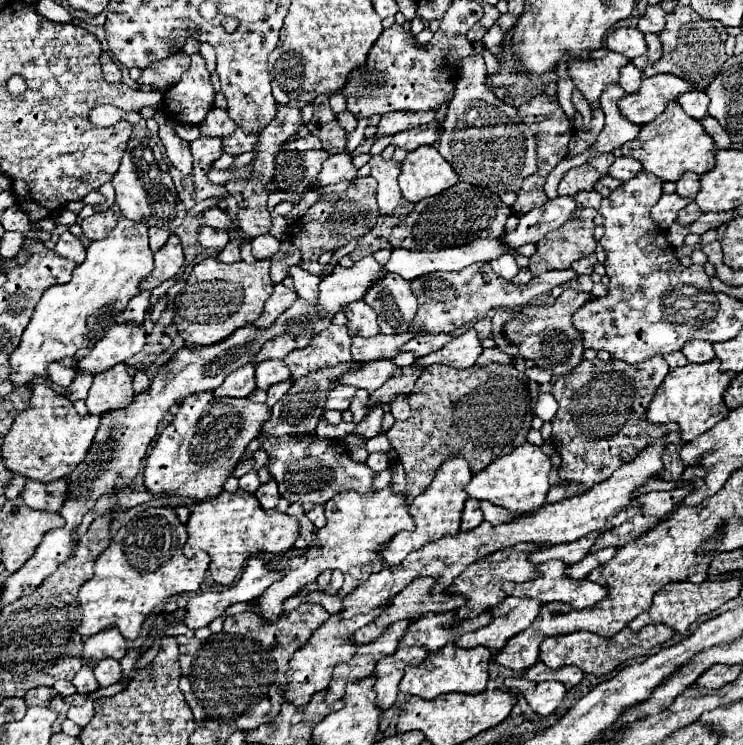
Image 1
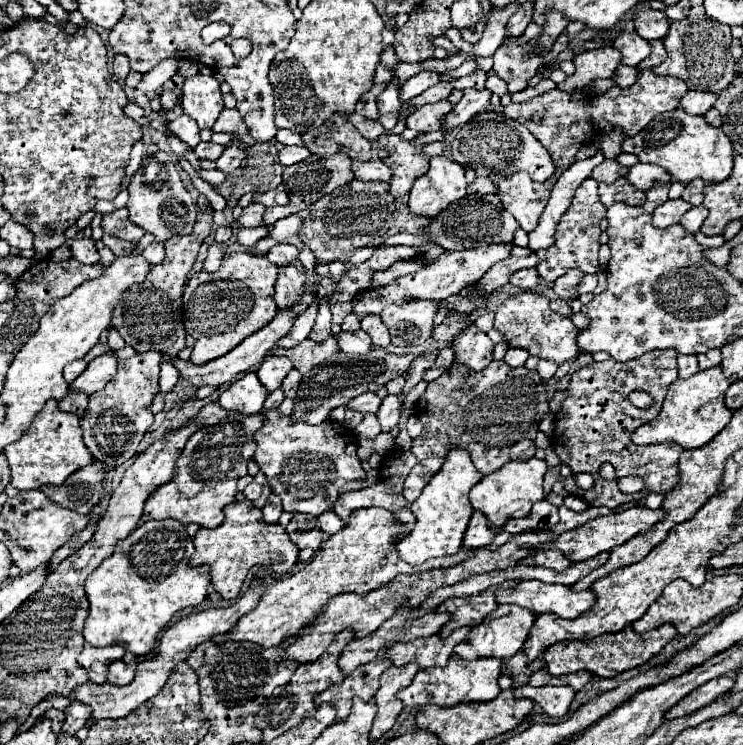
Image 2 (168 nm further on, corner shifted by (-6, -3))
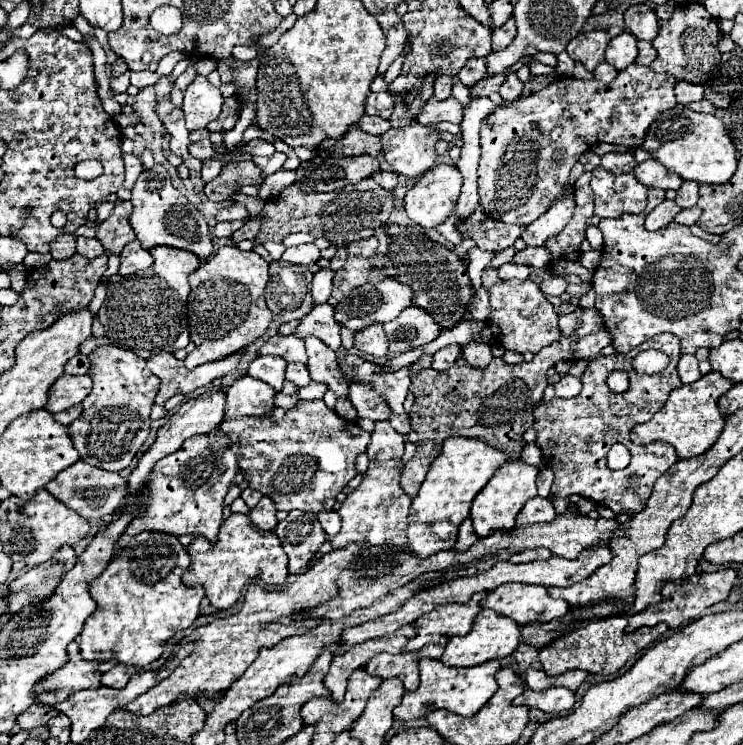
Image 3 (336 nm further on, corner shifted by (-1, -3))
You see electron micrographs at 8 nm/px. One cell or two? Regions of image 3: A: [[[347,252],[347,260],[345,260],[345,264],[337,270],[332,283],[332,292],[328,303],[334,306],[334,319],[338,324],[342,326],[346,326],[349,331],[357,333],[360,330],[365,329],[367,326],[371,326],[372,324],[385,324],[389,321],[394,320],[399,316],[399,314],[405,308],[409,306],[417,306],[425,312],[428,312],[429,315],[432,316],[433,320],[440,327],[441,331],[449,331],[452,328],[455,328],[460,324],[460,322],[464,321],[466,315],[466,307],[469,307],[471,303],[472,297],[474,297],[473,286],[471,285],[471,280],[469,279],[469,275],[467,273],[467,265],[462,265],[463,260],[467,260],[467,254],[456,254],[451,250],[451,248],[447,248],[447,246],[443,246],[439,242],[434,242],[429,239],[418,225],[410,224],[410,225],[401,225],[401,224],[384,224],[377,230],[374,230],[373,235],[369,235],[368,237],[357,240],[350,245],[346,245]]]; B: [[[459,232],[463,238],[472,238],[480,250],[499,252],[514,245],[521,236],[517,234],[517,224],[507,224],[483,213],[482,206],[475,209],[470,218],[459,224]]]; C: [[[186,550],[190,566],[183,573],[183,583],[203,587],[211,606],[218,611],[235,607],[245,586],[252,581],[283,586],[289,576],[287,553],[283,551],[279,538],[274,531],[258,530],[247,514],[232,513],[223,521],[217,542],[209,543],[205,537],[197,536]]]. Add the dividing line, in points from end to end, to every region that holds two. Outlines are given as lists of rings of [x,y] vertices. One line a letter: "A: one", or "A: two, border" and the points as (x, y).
A: two, border (412, 304), (412, 292), (407, 285), (391, 277), (384, 277), (355, 287), (334, 307)
B: one
C: one

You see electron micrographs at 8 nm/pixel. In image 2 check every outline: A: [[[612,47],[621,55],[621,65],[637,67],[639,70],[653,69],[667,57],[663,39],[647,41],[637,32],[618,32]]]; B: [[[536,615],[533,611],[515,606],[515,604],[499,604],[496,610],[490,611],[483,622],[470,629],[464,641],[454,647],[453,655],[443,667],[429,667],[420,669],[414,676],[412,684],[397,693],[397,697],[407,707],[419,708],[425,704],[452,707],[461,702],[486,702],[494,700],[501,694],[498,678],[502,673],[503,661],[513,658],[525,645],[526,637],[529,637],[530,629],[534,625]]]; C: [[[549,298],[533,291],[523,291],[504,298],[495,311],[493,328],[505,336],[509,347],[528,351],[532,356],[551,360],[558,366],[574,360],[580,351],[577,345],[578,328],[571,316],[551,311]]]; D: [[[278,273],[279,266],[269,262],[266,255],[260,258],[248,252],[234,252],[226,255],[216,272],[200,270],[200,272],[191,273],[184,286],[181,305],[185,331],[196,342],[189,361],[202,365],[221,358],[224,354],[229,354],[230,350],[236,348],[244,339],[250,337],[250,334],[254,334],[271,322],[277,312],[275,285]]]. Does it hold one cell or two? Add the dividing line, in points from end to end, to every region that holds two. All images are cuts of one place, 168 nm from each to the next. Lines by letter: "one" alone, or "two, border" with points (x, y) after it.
A: two, border (650, 41), (649, 54), (636, 66)
B: two, border (453, 654), (466, 660), (492, 656), (502, 661)
C: one
D: one

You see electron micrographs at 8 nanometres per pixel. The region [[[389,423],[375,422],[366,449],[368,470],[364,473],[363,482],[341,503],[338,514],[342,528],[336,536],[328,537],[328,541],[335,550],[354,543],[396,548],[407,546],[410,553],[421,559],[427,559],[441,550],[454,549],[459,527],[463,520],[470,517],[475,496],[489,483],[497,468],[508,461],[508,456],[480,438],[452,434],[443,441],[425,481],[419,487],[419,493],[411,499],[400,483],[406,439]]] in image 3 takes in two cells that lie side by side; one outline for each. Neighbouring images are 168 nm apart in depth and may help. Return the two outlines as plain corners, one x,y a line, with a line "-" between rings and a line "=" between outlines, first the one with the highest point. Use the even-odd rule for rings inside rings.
389,421
375,422
367,445
368,470
364,473
363,482
341,503
338,514
342,528
336,536
328,537
333,549
343,549
354,543
366,543
372,546
407,546
406,531
408,514
412,499
401,488
401,458
405,450
406,439
392,428
=
459,434
446,438
437,458
431,463
425,481
419,487
419,493
412,499
406,531
410,553
427,559
441,550
454,549
459,527
463,520
470,517
475,496
485,488
494,472
505,461
508,461
508,456
480,438

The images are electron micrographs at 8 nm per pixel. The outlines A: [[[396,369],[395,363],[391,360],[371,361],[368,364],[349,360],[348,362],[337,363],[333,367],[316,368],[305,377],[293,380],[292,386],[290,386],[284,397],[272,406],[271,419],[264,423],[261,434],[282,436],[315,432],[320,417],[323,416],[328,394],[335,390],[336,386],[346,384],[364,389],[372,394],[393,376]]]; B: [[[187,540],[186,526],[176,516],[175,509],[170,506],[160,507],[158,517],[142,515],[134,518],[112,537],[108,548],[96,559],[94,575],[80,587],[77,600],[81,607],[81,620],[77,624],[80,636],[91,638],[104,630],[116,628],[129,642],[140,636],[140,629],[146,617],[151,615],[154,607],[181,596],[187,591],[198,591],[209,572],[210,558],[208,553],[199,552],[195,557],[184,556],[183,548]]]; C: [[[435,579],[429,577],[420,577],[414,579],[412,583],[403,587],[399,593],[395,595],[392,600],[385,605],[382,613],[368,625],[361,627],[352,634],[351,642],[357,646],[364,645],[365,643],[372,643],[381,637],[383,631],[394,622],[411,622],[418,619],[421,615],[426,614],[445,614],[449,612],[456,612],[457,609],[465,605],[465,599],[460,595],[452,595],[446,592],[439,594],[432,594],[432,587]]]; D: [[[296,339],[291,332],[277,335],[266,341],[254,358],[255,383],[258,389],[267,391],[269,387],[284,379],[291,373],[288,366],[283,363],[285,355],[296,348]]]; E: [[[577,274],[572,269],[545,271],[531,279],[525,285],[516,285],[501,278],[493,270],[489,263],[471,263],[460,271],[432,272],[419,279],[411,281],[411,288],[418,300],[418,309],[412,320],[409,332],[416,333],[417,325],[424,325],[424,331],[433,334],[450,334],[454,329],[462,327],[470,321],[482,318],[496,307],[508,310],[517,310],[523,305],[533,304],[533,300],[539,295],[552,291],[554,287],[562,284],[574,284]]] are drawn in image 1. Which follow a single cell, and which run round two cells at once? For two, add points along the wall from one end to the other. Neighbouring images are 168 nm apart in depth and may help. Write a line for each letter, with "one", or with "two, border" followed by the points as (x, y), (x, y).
A: two, border (364, 363), (359, 369), (346, 373), (338, 381), (339, 383)
B: one
C: one
D: two, border (282, 360), (267, 358), (255, 364)
E: one

